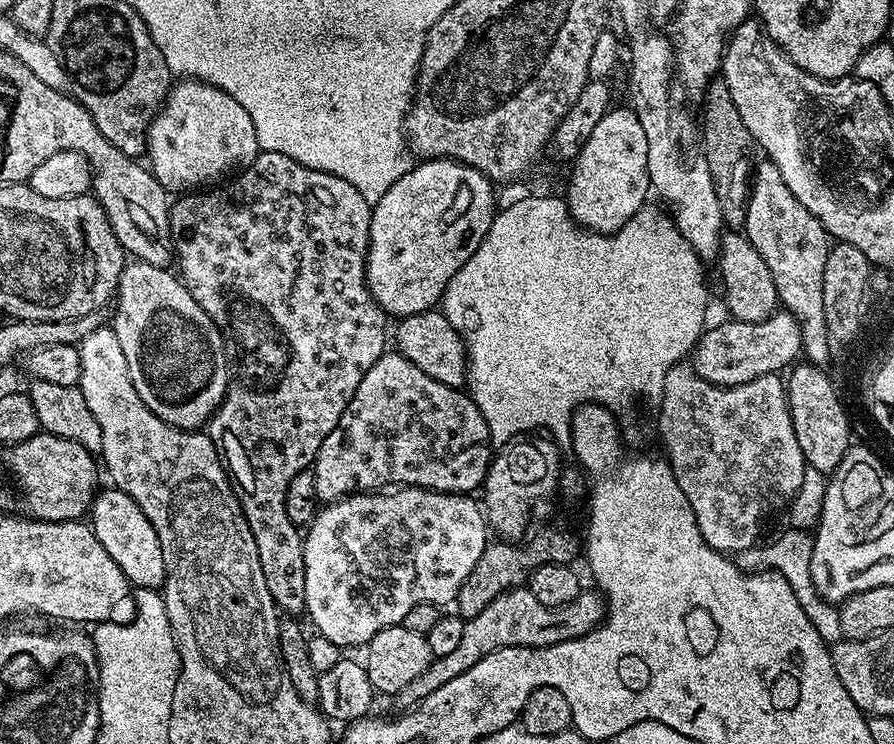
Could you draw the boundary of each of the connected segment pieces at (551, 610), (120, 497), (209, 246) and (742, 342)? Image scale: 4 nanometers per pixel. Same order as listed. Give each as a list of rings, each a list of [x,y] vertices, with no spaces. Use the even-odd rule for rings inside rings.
[[[526,586],[511,588],[506,594],[498,594],[486,610],[474,614],[474,618],[464,621],[462,639],[451,654],[437,656],[432,665],[426,669],[410,686],[406,686],[398,694],[401,709],[408,710],[420,703],[438,686],[446,686],[450,678],[458,678],[458,674],[466,674],[474,662],[482,662],[486,654],[494,654],[494,650],[503,648],[549,648],[558,642],[570,642],[574,638],[582,638],[603,621],[606,615],[606,601],[599,591],[581,590],[574,602],[566,602],[566,606],[542,606],[534,594]]]
[[[108,486],[108,489],[97,491],[96,499],[90,509],[90,527],[102,542],[106,554],[118,562],[118,570],[126,574],[133,589],[163,589],[166,578],[166,562],[162,562],[162,542],[158,542],[158,534],[154,534],[154,526],[150,526],[150,518],[142,514],[138,502],[130,498],[120,488]]]
[[[261,152],[260,155],[254,158],[254,162],[251,165],[243,169],[239,174],[233,175],[227,182],[221,183],[219,186],[209,187],[207,190],[192,190],[187,194],[181,195],[179,198],[181,198],[181,200],[178,201],[177,204],[175,201],[170,208],[170,226],[172,227],[174,252],[178,257],[178,264],[180,260],[178,275],[180,279],[184,281],[186,290],[190,290],[194,302],[198,302],[198,306],[202,306],[202,310],[206,310],[206,312],[212,316],[213,320],[222,325],[222,331],[226,337],[227,343],[234,353],[234,367],[230,372],[228,389],[224,395],[223,402],[220,403],[218,410],[212,415],[212,419],[208,421],[206,431],[209,438],[216,444],[221,461],[231,479],[232,487],[236,489],[236,497],[242,506],[242,514],[250,526],[250,534],[254,534],[254,546],[258,546],[258,562],[262,566],[262,578],[266,578],[266,590],[270,594],[270,598],[276,603],[277,609],[284,611],[285,608],[285,610],[288,611],[285,613],[300,614],[305,611],[304,603],[306,602],[304,537],[301,529],[294,522],[290,522],[290,518],[286,514],[286,490],[289,488],[290,478],[294,478],[294,474],[307,472],[315,465],[318,450],[322,446],[322,442],[326,442],[326,434],[330,434],[330,430],[337,428],[338,418],[342,418],[342,414],[346,410],[350,398],[354,398],[354,390],[358,390],[358,382],[362,382],[366,370],[370,370],[370,366],[374,366],[374,362],[378,362],[378,358],[383,356],[386,351],[386,345],[384,345],[384,320],[386,321],[386,313],[383,312],[380,308],[380,304],[372,297],[371,293],[368,292],[364,273],[364,257],[368,251],[368,235],[370,234],[370,222],[372,221],[372,205],[368,204],[366,198],[362,198],[362,194],[358,194],[358,190],[354,190],[354,186],[350,186],[350,182],[346,182],[344,178],[338,178],[334,174],[326,174],[322,170],[314,170],[310,166],[302,166],[302,162],[294,162],[294,158],[286,158],[286,154],[278,154],[277,152]]]
[[[777,310],[762,322],[753,324],[742,324],[731,318],[725,321],[725,324],[716,324],[713,328],[711,325],[690,353],[692,369],[706,382],[720,388],[733,388],[754,378],[783,373],[797,363],[802,352],[800,321],[790,313]]]

